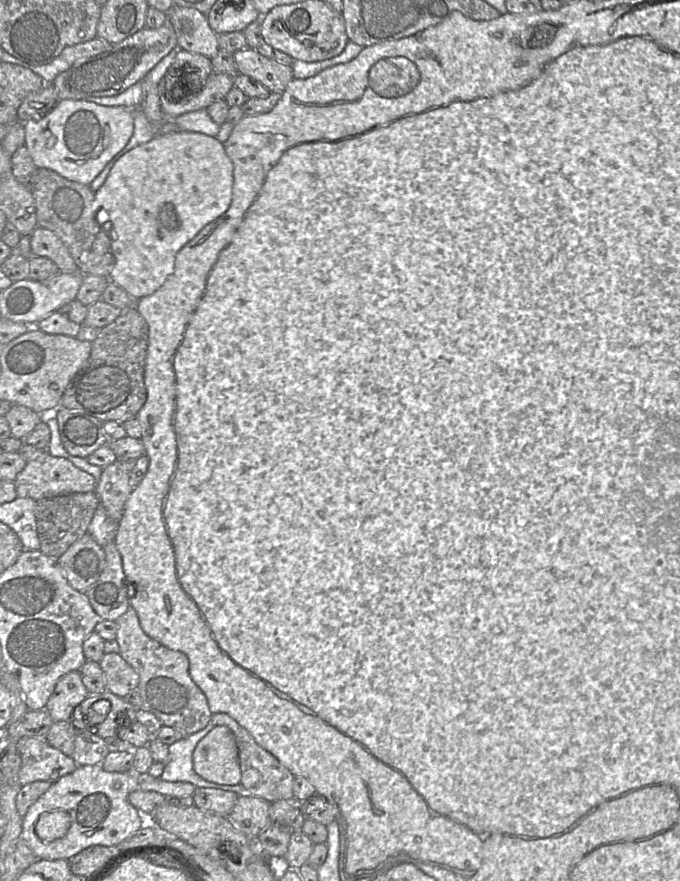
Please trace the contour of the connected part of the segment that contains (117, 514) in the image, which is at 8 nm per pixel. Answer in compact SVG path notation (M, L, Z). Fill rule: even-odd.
M116 460L105 467L95 488L100 504L111 520L119 522L133 487L129 472Z

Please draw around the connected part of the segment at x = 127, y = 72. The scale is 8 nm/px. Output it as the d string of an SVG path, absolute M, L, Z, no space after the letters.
M167 20L157 29L142 28L121 42L97 55L76 60L69 69L61 72L53 82L59 99L86 100L89 97L114 96L140 82L146 74L177 46L177 36Z

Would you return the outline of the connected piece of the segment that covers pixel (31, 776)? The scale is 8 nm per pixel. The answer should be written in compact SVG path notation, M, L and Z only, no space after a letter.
M43 737L19 738L16 747L21 757L20 786L34 781L53 783L78 766L70 756L50 746Z

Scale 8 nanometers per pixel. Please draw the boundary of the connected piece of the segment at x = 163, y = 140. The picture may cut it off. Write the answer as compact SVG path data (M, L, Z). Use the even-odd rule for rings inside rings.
M178 130L170 133L158 133L150 141L132 148L121 156L111 168L103 185L95 191L94 200L92 202L93 211L97 213L99 210L100 225L107 221L110 221L112 224L109 237L111 240L111 249L115 258L115 264L109 274L109 280L119 287L122 287L134 300L151 295L158 290L164 284L168 276L172 274L177 252L186 243L192 240L204 226L220 217L229 209L232 201L233 183L233 163L226 153L224 144L214 136L209 136L200 132ZM165 203L173 204L178 215L178 225L173 229L166 228L161 224L159 219L160 209Z

